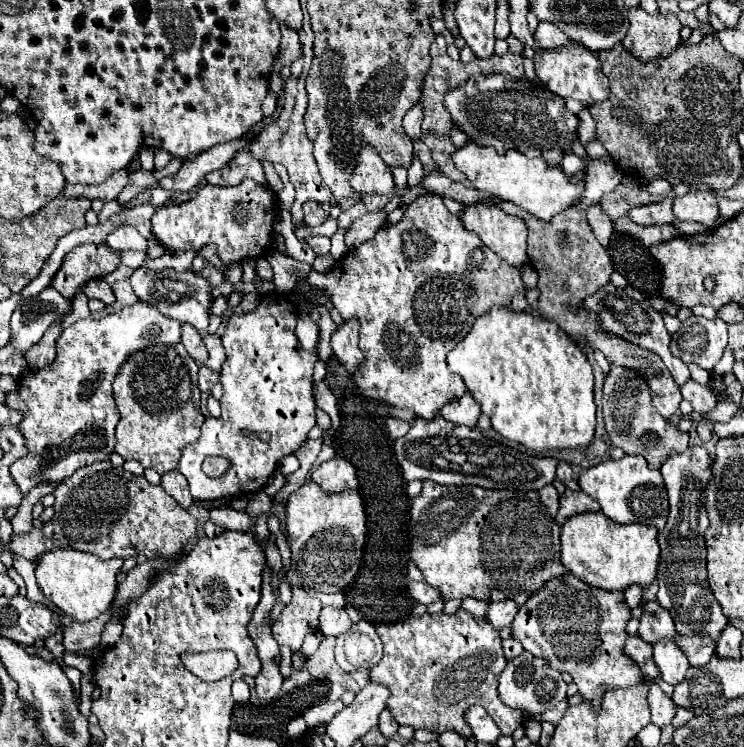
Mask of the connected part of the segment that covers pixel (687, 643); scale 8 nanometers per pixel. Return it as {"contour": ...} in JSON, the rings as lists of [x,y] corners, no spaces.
{"contour":[[[700,632],[696,636],[684,636],[684,638],[678,636],[676,644],[684,650],[692,666],[708,664],[708,660],[716,650],[716,642],[710,636],[700,636]]]}

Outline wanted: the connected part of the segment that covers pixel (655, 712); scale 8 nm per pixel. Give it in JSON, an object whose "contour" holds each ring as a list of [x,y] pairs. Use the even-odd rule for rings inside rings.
{"contour":[[[644,678],[644,682],[650,686],[648,692],[648,702],[650,702],[650,710],[652,710],[652,724],[664,728],[672,722],[672,718],[676,716],[676,704],[672,702],[670,696],[666,696],[650,678]]]}

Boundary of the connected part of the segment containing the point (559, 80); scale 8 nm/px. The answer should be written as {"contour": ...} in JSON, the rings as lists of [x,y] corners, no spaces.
{"contour":[[[572,42],[570,46],[564,46],[560,50],[536,52],[534,68],[536,68],[536,76],[556,96],[574,98],[574,100],[580,100],[586,106],[598,104],[600,100],[606,100],[610,96],[608,78],[602,74],[602,68],[600,68],[600,62],[596,60],[596,54],[592,54],[590,50],[586,50],[582,44]]]}

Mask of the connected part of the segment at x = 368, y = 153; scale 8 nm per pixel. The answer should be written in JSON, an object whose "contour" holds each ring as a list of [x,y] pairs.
{"contour":[[[362,144],[356,152],[356,166],[350,176],[350,184],[356,192],[362,194],[388,194],[392,190],[392,174],[388,172],[388,166],[384,160],[380,160],[380,154],[374,148],[368,148],[368,144]]]}

